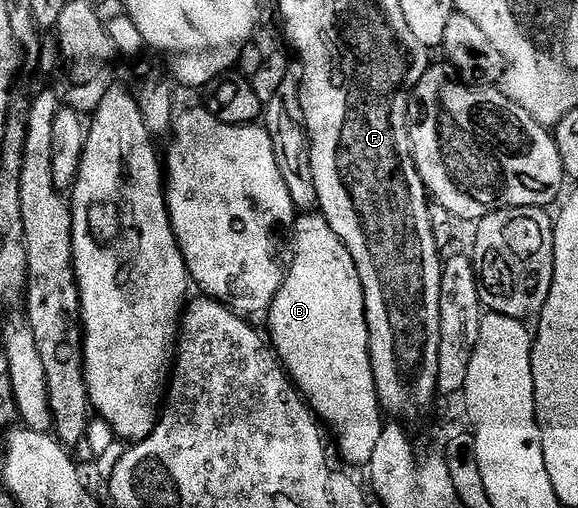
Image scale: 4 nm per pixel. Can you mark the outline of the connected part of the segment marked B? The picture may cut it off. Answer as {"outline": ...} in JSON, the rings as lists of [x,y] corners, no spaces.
{"outline":[[[298,215],[293,234],[293,269],[290,267],[286,271],[279,294],[268,310],[267,336],[281,362],[281,367],[288,372],[289,379],[304,396],[305,403],[313,409],[313,415],[318,421],[326,425],[329,423],[333,427],[333,432],[337,435],[337,448],[341,451],[342,458],[349,464],[368,466],[371,454],[375,454],[375,445],[379,442],[383,413],[377,397],[375,374],[369,353],[363,282],[359,282],[359,270],[355,270],[355,258],[351,258],[347,246],[343,246],[339,234],[331,230],[324,216]]]}

